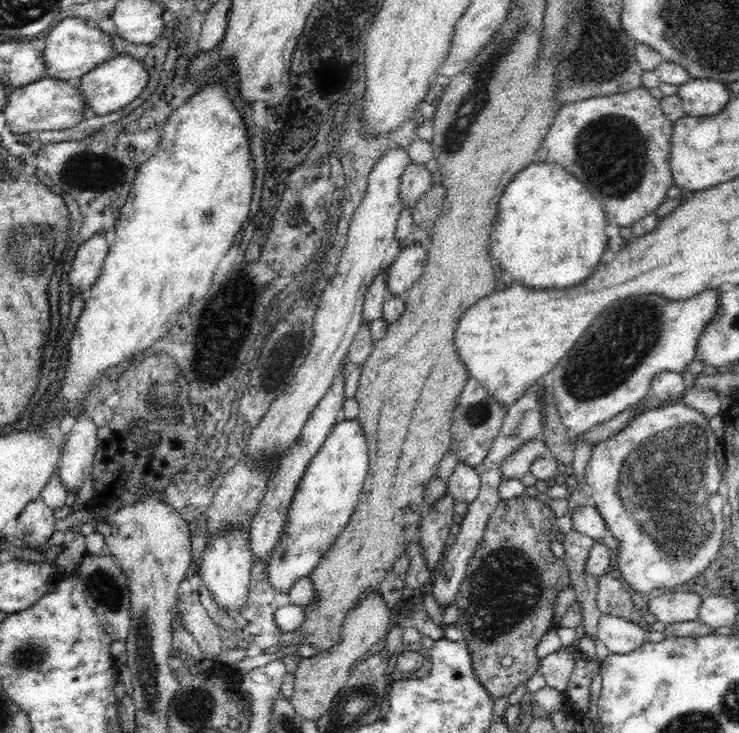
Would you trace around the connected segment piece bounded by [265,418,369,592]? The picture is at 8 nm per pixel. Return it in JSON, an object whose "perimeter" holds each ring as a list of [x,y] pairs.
{"perimeter":[[[358,419],[338,422],[309,462],[285,514],[280,538],[269,551],[265,578],[273,592],[280,592],[280,588],[288,592],[296,581],[308,577],[323,560],[355,512],[368,464],[368,445]]]}

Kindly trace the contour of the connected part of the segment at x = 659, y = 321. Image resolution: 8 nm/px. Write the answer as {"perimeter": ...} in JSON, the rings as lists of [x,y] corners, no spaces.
{"perimeter":[[[715,287],[678,302],[668,302],[664,295],[634,296],[610,303],[572,352],[550,372],[557,412],[573,436],[639,404],[658,372],[683,373],[688,364],[699,358],[700,336],[720,312],[720,292]]]}

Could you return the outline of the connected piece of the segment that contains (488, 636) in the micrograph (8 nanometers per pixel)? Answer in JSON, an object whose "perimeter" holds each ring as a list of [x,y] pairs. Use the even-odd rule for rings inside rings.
{"perimeter":[[[524,495],[500,502],[489,518],[482,541],[470,558],[465,579],[456,593],[454,601],[459,612],[456,625],[463,632],[476,678],[490,691],[494,699],[509,696],[530,676],[540,673],[541,662],[536,653],[537,645],[542,636],[555,625],[552,620],[558,594],[571,586],[570,573],[564,561],[557,558],[550,549],[556,519],[549,506],[536,498]]]}

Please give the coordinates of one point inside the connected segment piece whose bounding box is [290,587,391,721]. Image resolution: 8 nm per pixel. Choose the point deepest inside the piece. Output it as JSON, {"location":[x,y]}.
{"location":[318,679]}

